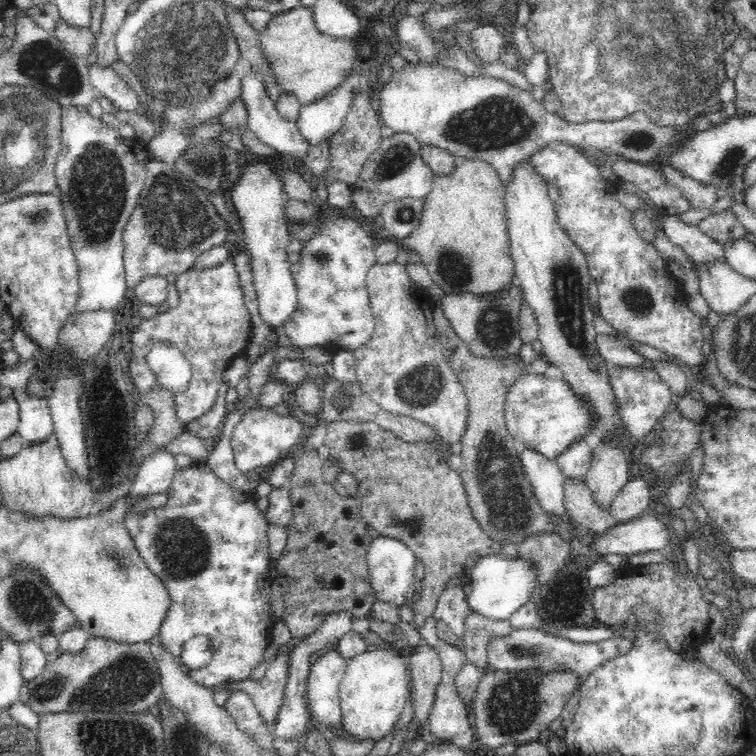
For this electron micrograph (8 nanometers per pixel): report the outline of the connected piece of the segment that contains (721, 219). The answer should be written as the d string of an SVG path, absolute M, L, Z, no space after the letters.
M731 209L710 215L697 226L705 236L711 237L721 245L726 241L747 240L747 230Z

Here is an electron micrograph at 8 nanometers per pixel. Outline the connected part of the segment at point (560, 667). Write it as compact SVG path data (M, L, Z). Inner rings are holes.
M514 629L509 633L505 633L501 637L493 637L488 641L487 669L491 671L536 671L538 674L551 674L552 671L560 671L562 674L572 674L574 679L578 681L578 686L574 689L572 697L569 698L568 704L564 706L564 710L560 714L559 719L562 719L562 727L570 727L574 716L576 715L580 704L581 688L583 683L591 676L600 664L608 662L626 654L632 648L633 641L625 638L613 636L606 640L596 643L576 643L563 637L550 636L542 630L529 629Z

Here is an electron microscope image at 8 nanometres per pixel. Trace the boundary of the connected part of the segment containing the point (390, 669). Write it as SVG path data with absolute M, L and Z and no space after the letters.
M388 646L358 654L347 660L346 666L339 685L343 715L339 730L355 740L368 739L374 744L378 743L394 730L406 706L406 699L412 694L406 679L409 669L398 651Z

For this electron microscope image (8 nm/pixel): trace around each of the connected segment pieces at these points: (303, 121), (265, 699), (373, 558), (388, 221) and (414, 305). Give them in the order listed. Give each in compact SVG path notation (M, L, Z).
M345 77L336 88L312 104L302 105L299 117L295 121L300 133L311 146L328 140L342 128L342 122L352 108L354 86Z
M279 650L267 664L267 668L266 675L261 680L245 679L212 687L209 690L213 694L220 690L242 691L248 694L262 719L273 728L285 698L288 670L290 670L289 656L284 656Z
M380 535L372 539L365 558L369 571L369 582L376 593L377 600L392 604L401 609L408 608L410 604L408 590L413 588L412 585L416 581L414 577L417 559L415 552L408 548L408 545L404 544L403 541L396 540L396 537Z
M420 198L388 202L381 211L384 231L380 236L397 241L409 238L421 224L424 206L425 200Z
M398 262L372 266L365 283L374 315L375 330L364 346L353 351L355 373L362 392L378 403L380 409L412 417L435 428L446 444L461 442L468 418L468 399L437 336L434 325L434 301L430 294L424 288L417 287L407 274L407 266Z

